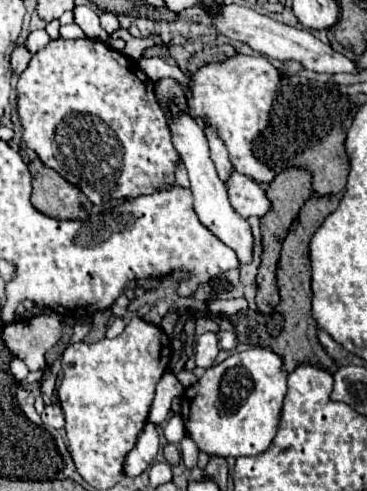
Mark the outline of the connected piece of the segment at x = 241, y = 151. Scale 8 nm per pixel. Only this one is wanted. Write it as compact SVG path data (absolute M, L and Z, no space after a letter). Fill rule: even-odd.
M234 54L224 62L212 62L198 68L192 74L188 84L182 84L186 94L188 114L198 122L210 122L222 138L230 162L238 166L238 172L256 180L258 184L270 184L276 178L276 172L270 170L264 162L258 162L252 150L254 138L270 126L270 110L280 84L278 70L270 64L266 56L246 56Z

